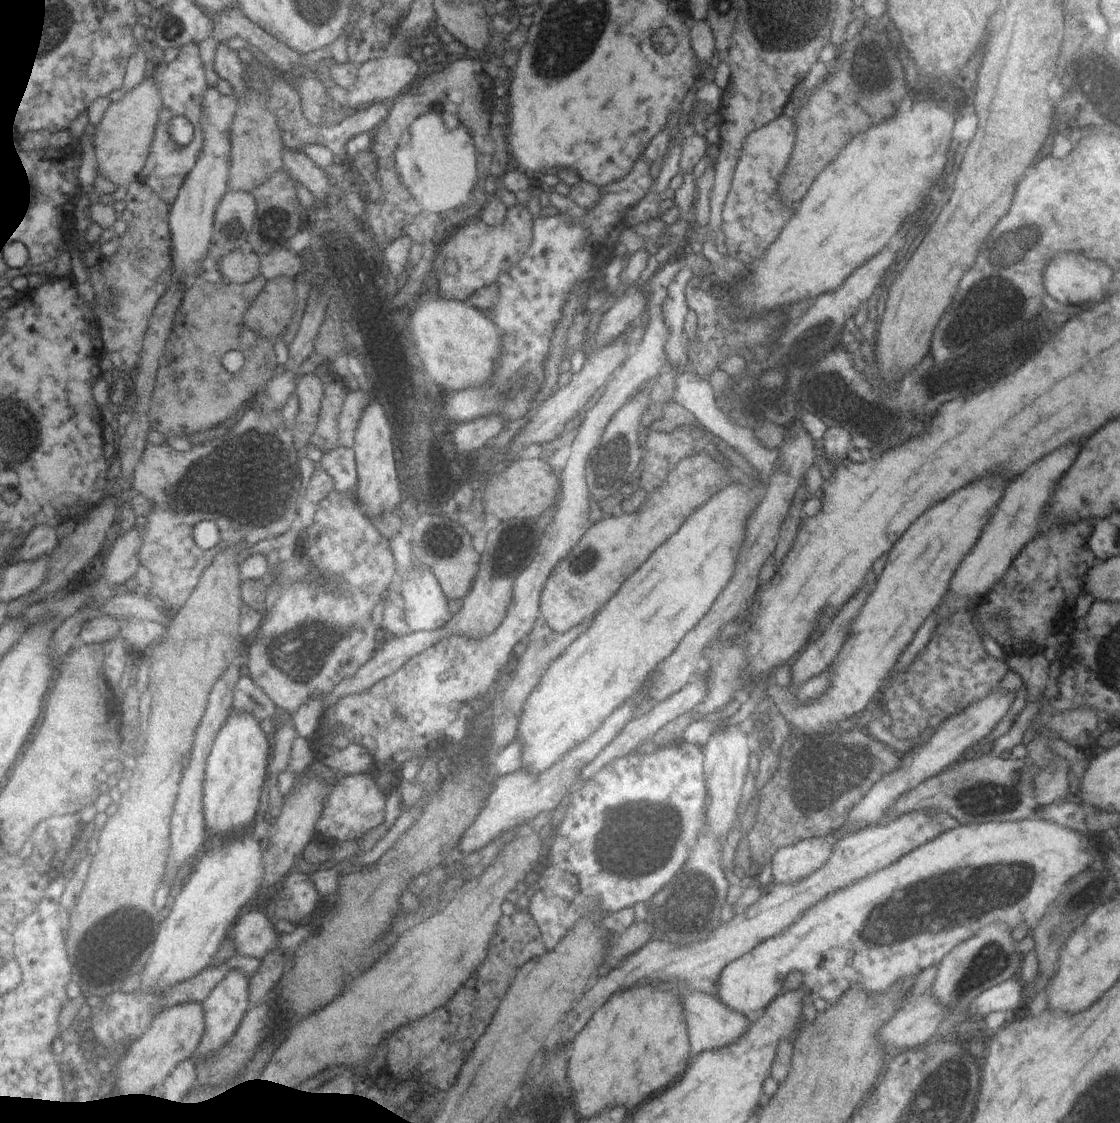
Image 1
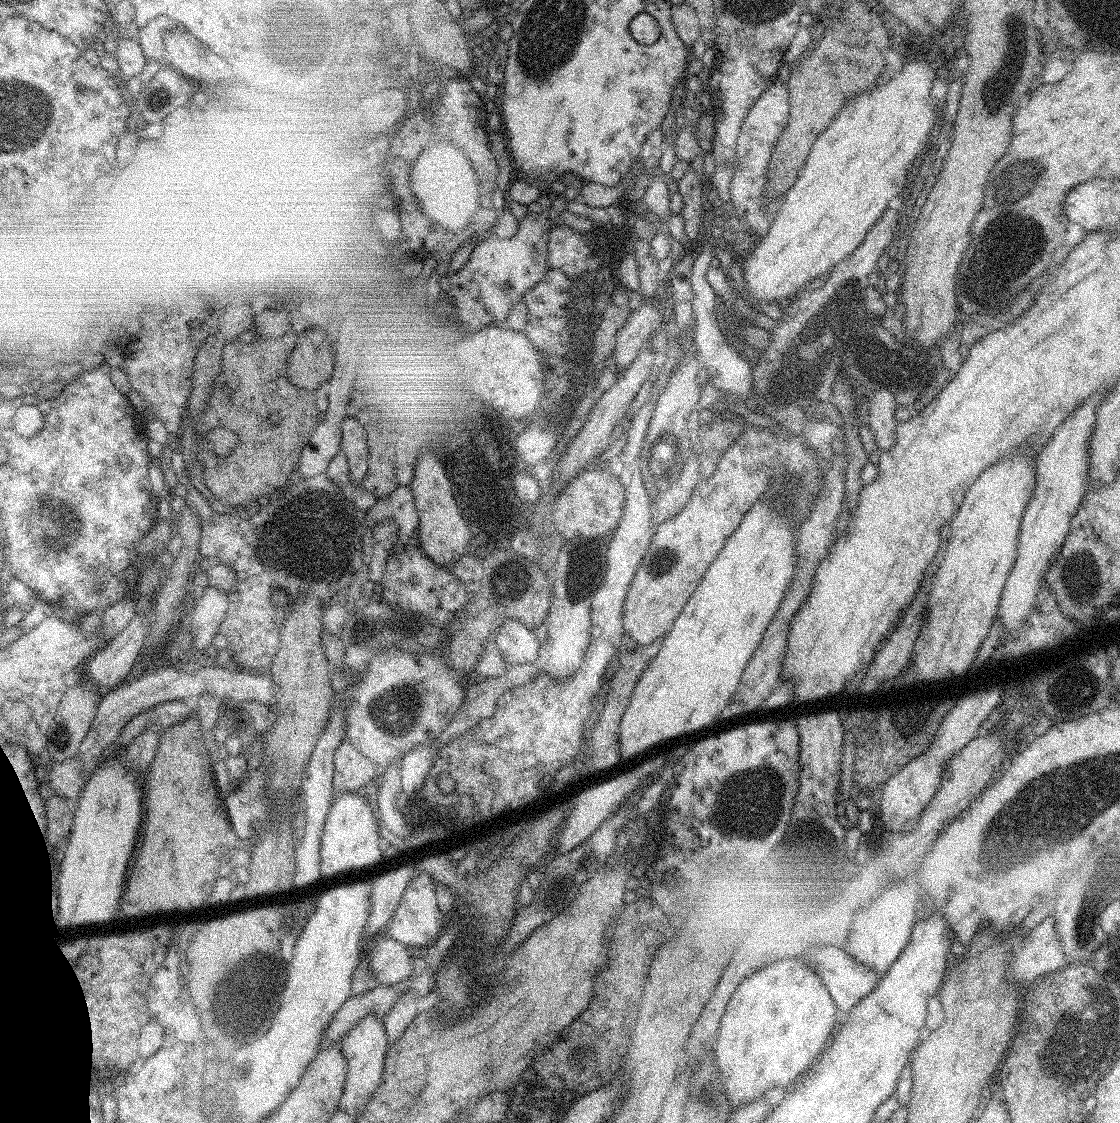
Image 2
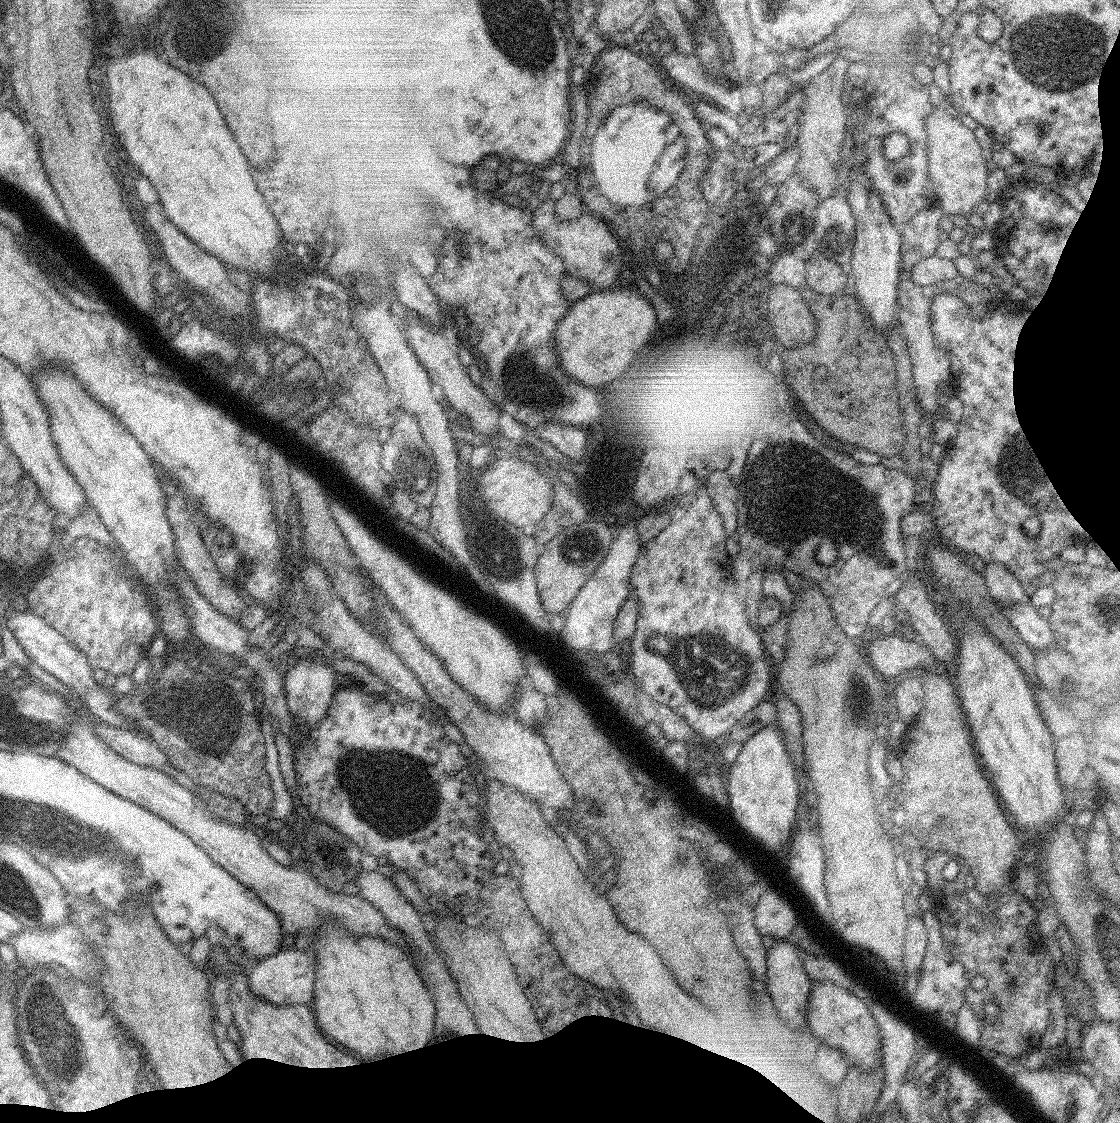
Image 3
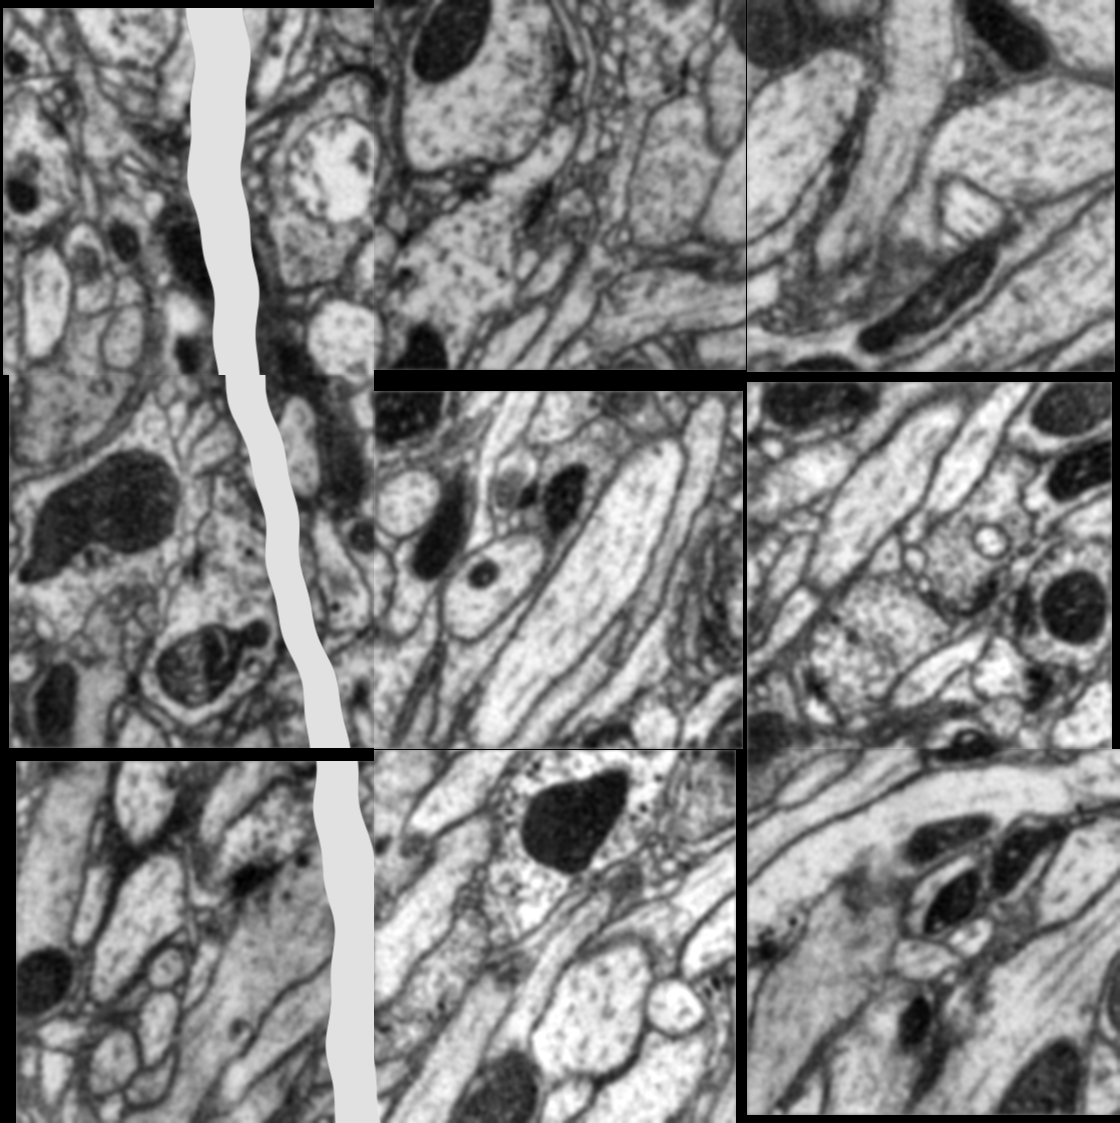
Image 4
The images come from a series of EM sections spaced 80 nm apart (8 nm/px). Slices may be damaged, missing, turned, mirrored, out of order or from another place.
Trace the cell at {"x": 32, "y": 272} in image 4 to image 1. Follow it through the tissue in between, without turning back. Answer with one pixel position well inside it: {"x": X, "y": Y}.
{"x": 192, "y": 216}

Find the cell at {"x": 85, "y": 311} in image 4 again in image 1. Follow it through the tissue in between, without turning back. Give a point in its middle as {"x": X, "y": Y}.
{"x": 239, "y": 267}

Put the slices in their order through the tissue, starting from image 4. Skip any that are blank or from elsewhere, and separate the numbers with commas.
4, 3, 1, 2

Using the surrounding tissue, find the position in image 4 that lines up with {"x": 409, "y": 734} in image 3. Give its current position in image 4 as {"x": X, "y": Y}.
{"x": 552, "y": 771}

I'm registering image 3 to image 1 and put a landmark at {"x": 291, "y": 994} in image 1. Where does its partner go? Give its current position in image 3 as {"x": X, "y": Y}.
{"x": 723, "y": 977}

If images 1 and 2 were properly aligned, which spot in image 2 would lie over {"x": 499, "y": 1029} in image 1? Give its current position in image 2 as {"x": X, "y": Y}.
{"x": 641, "y": 1018}

